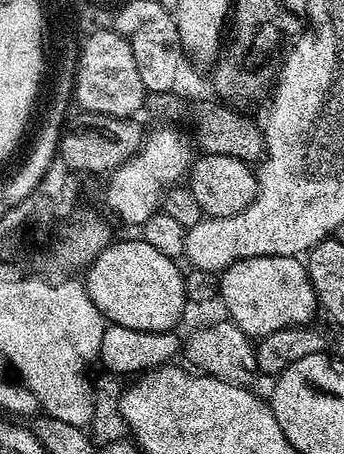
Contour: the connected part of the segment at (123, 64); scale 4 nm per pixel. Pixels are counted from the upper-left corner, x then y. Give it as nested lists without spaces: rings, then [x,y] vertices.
[[[94,29],[94,34],[79,46],[76,67],[76,82],[73,86],[73,98],[76,105],[86,114],[106,114],[116,118],[133,118],[136,110],[144,107],[147,91],[143,79],[139,77],[139,68],[135,64],[135,55],[131,52],[131,44],[116,29]]]

